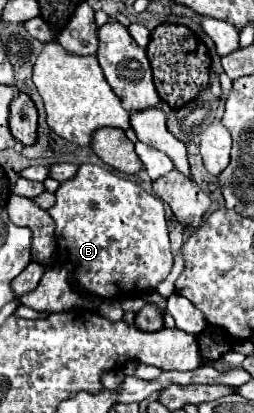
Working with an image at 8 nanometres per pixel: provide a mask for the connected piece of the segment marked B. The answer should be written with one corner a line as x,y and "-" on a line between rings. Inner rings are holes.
93,164
79,166
77,176
69,182
63,182
55,196
57,202
53,208
49,208
49,214
57,224
55,236
61,246
59,258
61,264
69,270
71,284
79,292
89,292
105,300
121,300
135,290
157,288
157,284
167,278
173,264
173,254
169,250
169,232
163,202
159,198
147,194
135,182
119,178
113,172

